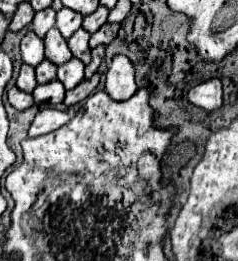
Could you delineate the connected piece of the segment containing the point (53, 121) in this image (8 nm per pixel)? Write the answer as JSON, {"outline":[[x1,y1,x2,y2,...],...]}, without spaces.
{"outline":[[45,107,37,113,37,117,33,119,31,127,29,127,29,137,41,137,47,135,51,131,57,131,59,127,63,127,69,121,69,113,67,111,59,111,55,107]]}

